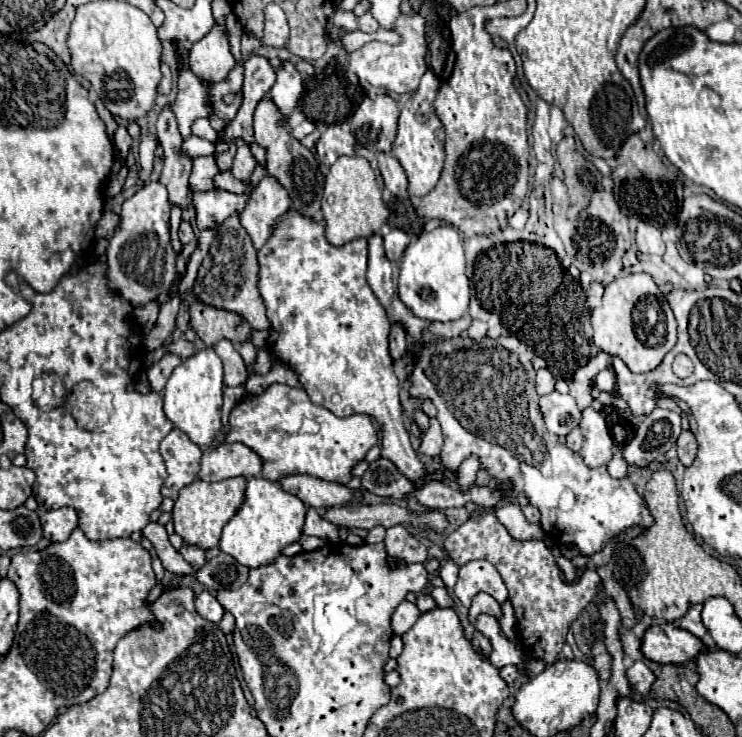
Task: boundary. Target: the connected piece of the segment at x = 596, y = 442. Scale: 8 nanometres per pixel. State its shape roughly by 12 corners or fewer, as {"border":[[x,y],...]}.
{"border":[[587,408],[581,458],[589,468],[605,466],[615,442],[603,414]]}

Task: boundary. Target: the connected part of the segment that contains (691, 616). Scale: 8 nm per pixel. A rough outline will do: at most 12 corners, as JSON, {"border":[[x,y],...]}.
{"border":[[703,604],[691,606],[681,628],[713,648],[713,638],[701,622]]}

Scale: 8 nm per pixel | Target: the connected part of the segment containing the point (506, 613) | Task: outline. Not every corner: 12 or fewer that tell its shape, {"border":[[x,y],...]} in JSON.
{"border":[[509,600],[503,604],[503,634],[515,640],[515,614]]}

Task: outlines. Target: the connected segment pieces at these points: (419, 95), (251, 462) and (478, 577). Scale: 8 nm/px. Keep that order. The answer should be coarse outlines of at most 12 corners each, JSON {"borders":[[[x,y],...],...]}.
{"borders":[[[429,68],[405,102],[393,156],[411,196],[435,188],[445,128]],[[245,444],[205,448],[199,478],[259,476],[261,458]],[[487,560],[461,566],[455,596],[467,608],[479,592],[507,600],[499,572]]]}

